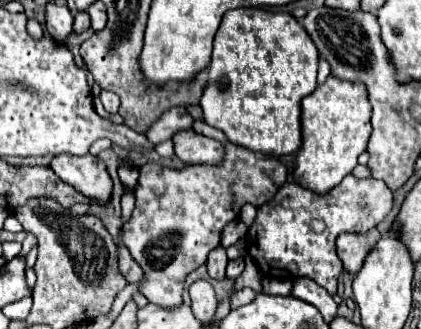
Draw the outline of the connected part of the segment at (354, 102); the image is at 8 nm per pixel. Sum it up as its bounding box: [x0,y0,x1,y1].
[293,77,373,195]

